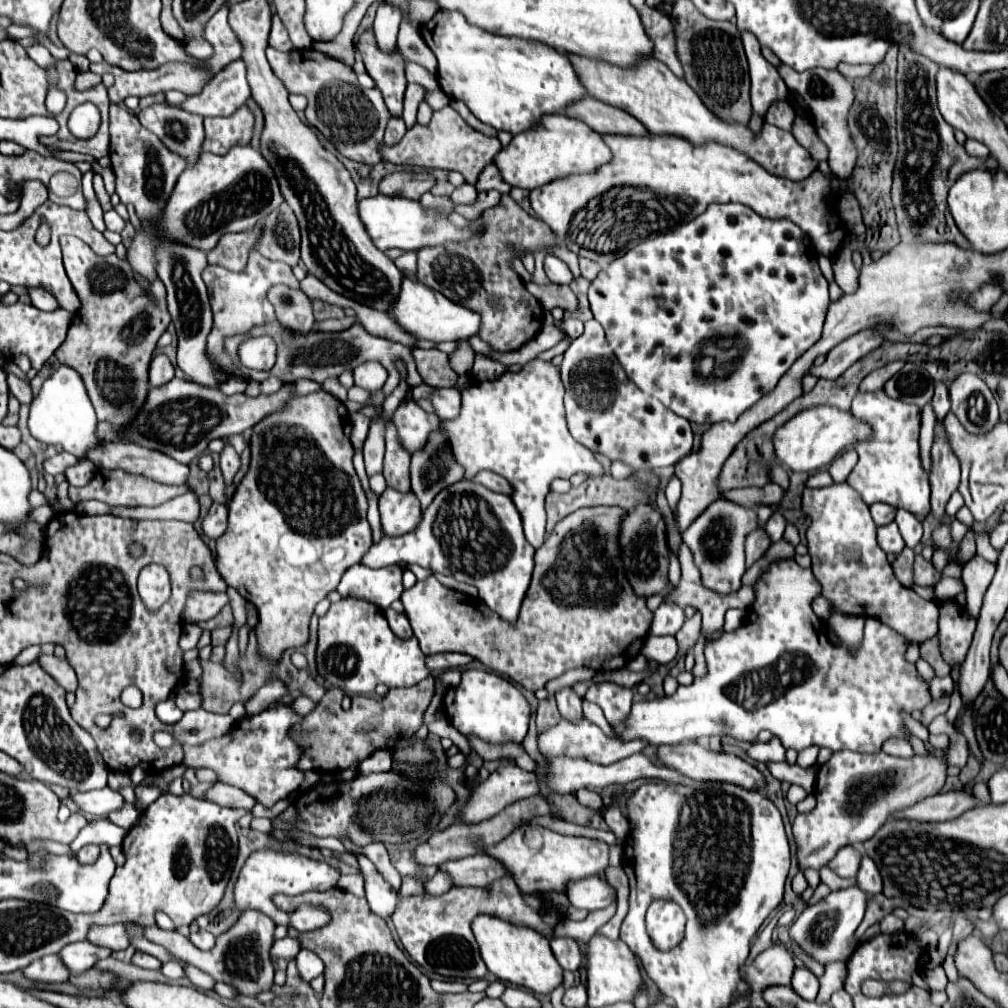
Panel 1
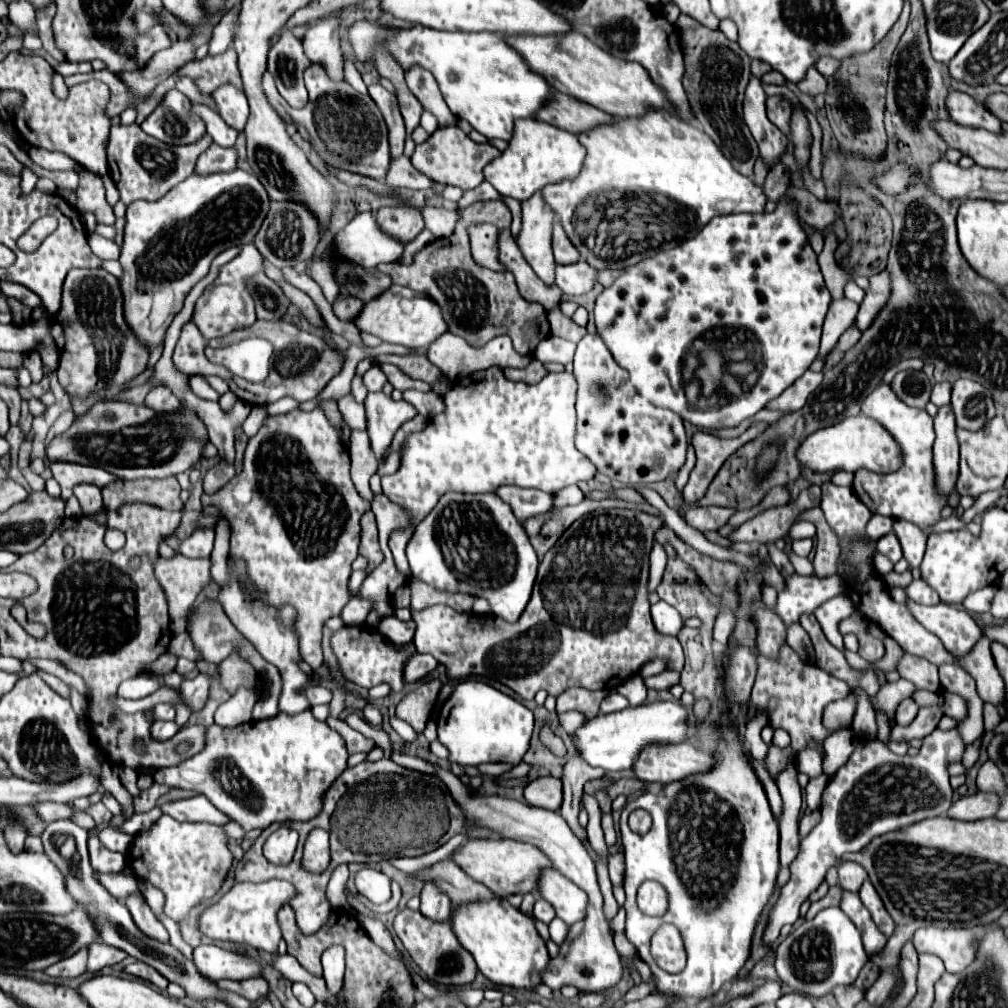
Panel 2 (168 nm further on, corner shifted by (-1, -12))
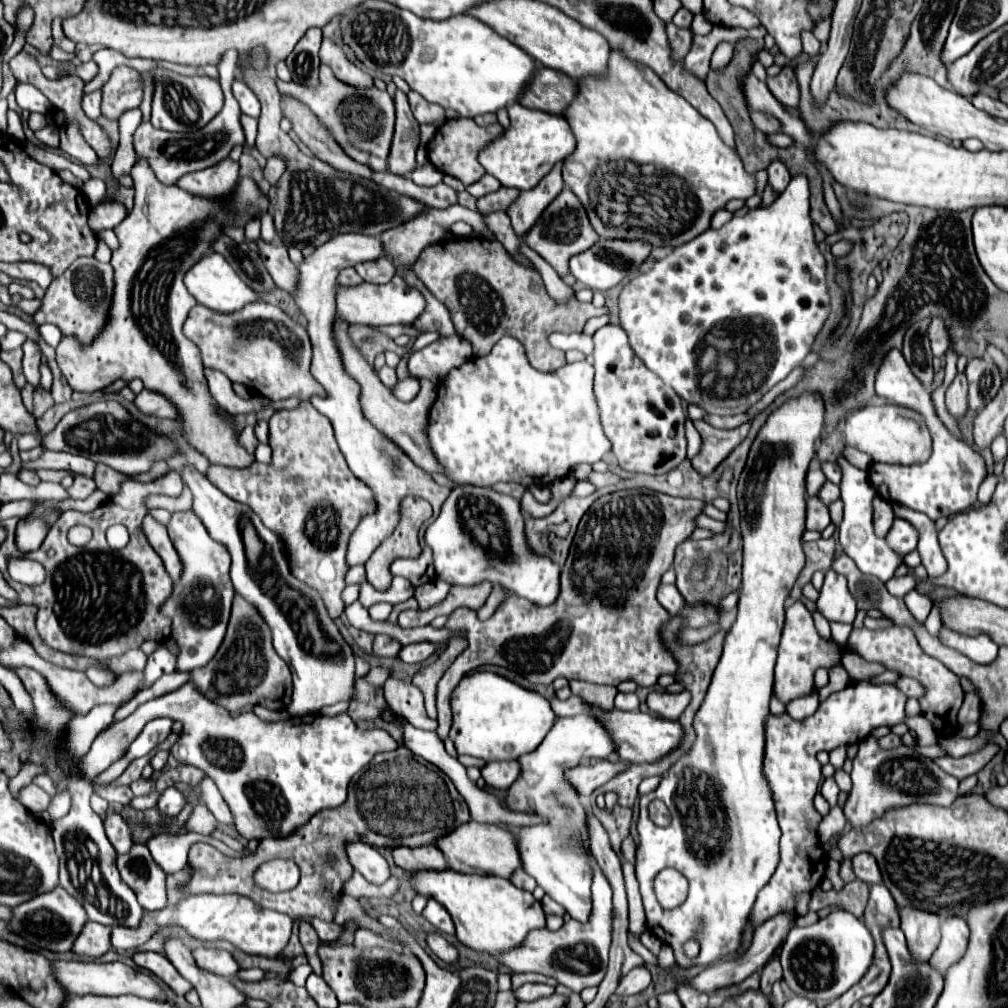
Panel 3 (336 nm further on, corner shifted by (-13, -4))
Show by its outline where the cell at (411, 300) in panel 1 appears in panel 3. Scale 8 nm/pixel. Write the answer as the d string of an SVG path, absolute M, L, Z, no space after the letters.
M394 276L388 284L360 284L360 286L338 286L336 298L336 316L350 324L372 324L372 326L386 326L386 324L404 324L414 326L418 316L426 310L426 300L420 290L406 284L400 276Z

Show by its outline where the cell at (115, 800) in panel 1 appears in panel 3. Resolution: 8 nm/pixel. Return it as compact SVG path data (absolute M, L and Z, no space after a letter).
M30 784L20 792L18 802L22 802L30 812L36 814L36 812L42 812L42 810L48 810L48 806L52 802L52 796L48 792L44 792L40 786Z

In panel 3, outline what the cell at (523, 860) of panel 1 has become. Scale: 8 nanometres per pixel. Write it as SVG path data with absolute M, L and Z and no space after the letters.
M470 820L470 822L462 824L458 830L440 838L436 842L436 846L444 852L450 868L456 872L462 872L462 874L510 878L518 868L522 868L522 860L520 860L520 852L518 852L518 840L508 828L502 828L502 826L478 824L478 822Z

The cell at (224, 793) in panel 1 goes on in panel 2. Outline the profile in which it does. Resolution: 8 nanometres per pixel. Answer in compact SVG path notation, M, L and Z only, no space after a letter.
M202 794L184 800L166 802L160 806L160 810L176 820L186 820L186 822L210 822L218 826L230 822L230 818L222 816L222 812L218 812L218 808L214 808L210 800L206 800L206 796Z

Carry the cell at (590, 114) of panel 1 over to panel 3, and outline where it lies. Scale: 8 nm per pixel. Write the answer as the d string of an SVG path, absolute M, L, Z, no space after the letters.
M538 66L538 72L532 84L522 94L520 104L548 114L564 114L566 108L574 102L576 94L578 94L576 80L570 80L562 72Z

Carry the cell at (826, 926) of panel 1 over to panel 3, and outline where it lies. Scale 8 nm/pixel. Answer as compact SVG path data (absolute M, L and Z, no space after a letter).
M832 910L826 918L820 918L816 924L798 928L794 926L788 932L788 938L782 946L780 962L784 970L784 980L794 990L794 994L818 1000L834 1000L852 988L870 968L874 960L874 938L866 928L864 920L856 918L848 910Z

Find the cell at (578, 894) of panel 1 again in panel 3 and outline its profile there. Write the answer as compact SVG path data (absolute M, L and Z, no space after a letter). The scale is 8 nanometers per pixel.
M592 714L558 718L544 738L544 742L530 754L522 756L518 762L522 766L522 776L510 786L506 794L506 804L512 810L530 810L540 816L550 816L548 826L532 828L510 828L518 838L518 848L522 856L522 868L544 888L544 892L566 908L566 912L578 920L586 922L592 910L590 896L590 868L586 850L589 850L586 817L588 811L580 804L576 792L562 780L566 768L578 766L580 758L602 758L606 760L616 752L616 744Z

